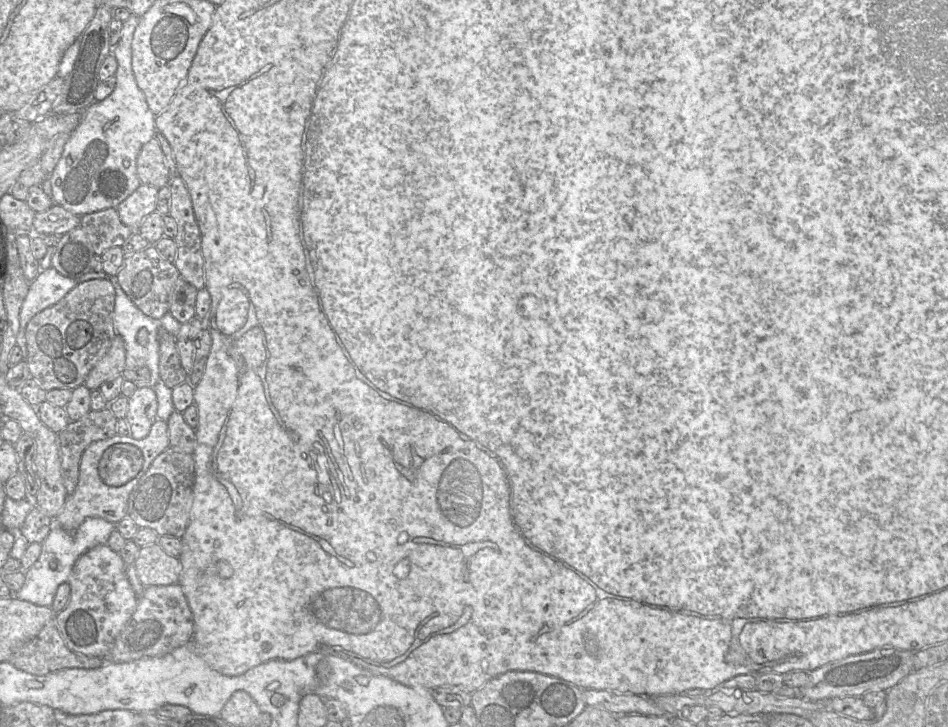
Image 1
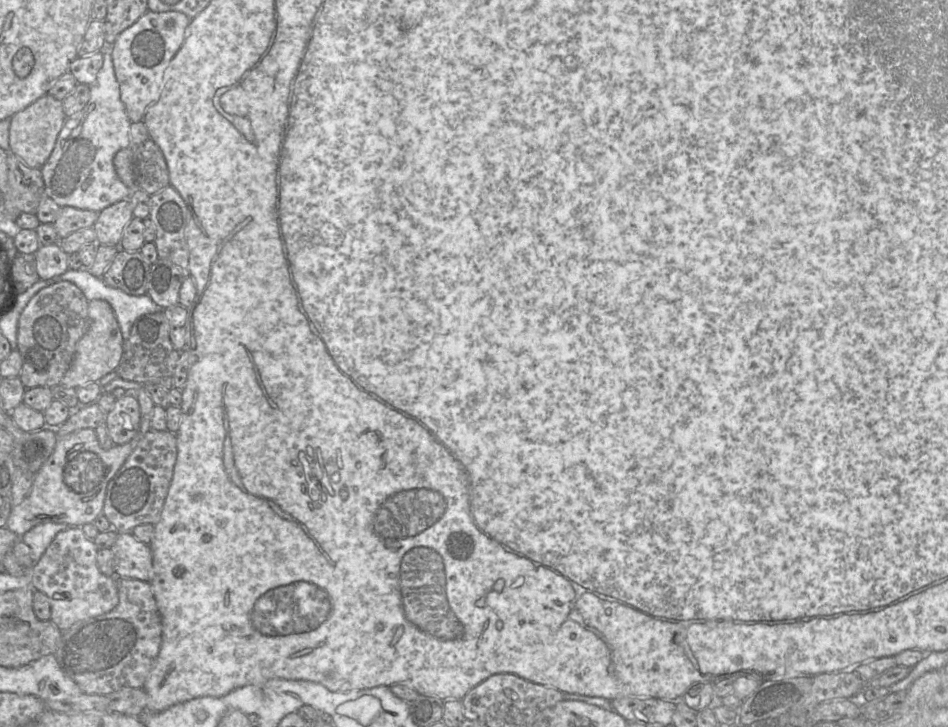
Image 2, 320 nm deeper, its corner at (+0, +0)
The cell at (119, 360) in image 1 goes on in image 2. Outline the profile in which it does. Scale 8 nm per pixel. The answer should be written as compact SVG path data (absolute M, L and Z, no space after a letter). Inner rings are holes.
M95 299L88 301L89 326L76 345L73 360L60 381L66 388L77 388L99 381L110 372L116 371L123 354L124 340L108 302Z

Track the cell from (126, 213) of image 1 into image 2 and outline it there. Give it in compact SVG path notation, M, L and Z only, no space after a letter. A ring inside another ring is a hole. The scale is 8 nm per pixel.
M129 199L118 201L100 211L93 225L97 245L119 246L124 229L132 218Z

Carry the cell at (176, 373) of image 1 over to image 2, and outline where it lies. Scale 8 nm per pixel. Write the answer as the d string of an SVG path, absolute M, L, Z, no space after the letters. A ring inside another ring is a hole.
M163 310L142 315L132 325L128 340L124 341L123 354L115 372L125 380L139 384L153 383L169 390L180 352L170 340L169 325Z

